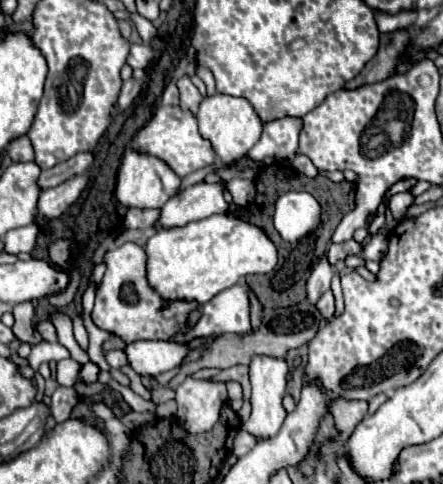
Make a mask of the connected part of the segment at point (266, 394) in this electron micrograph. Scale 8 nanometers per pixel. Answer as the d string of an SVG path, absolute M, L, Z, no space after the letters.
M255 356L249 364L251 372L249 372L249 378L251 378L251 386L253 386L253 394L251 394L251 416L247 422L243 422L243 430L249 432L251 436L257 436L257 440L265 440L265 438L273 438L287 412L283 410L281 406L281 398L285 394L285 382L287 382L287 362L283 358L269 358L269 356Z

